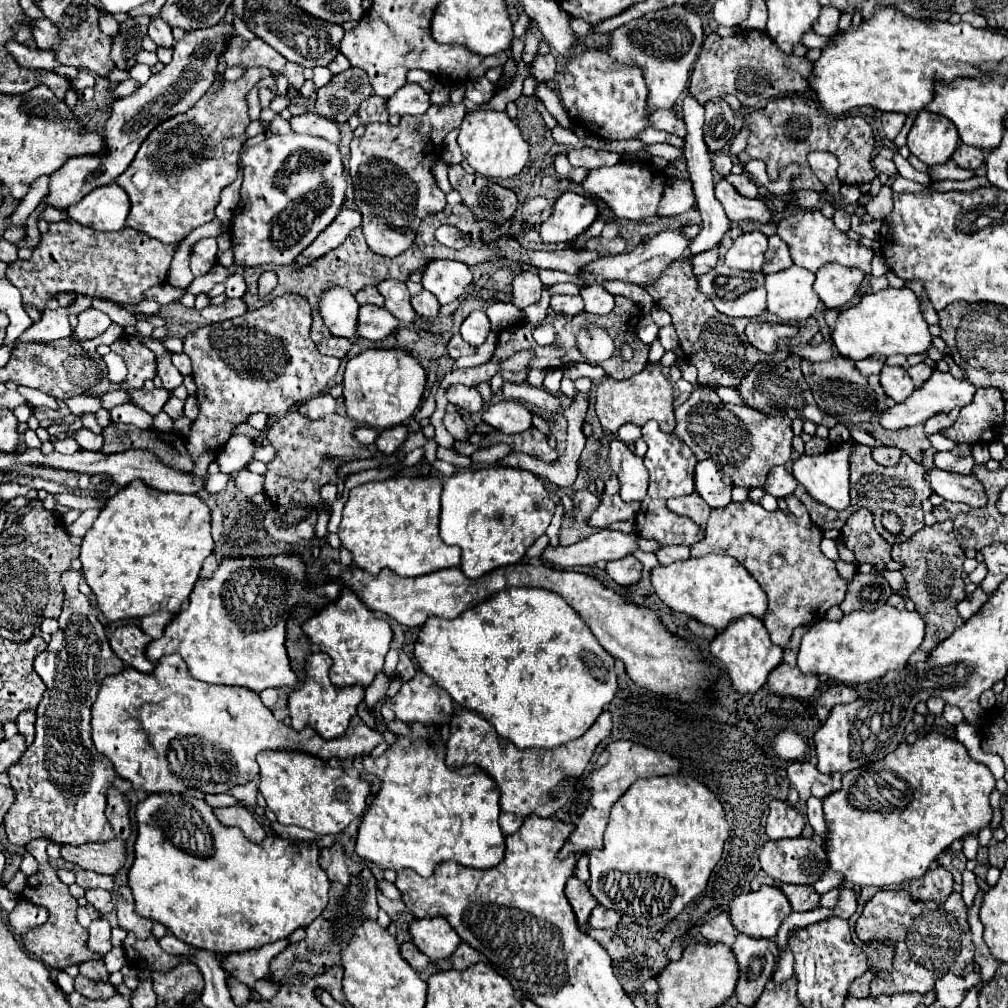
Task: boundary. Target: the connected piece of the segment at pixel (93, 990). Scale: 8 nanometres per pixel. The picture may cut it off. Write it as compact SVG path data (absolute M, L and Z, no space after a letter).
M77 975L75 977L75 991L89 997L89 999L107 999L107 997L113 997L117 993L115 985L111 983L103 983L103 981L91 981L83 975Z

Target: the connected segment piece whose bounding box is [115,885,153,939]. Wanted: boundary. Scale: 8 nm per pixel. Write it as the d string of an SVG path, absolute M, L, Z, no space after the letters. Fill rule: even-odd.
M127 885L121 887L115 909L117 909L117 917L119 917L119 927L121 927L121 929L125 929L125 931L129 931L129 933L135 933L135 937L139 937L139 939L151 937L153 921L141 917L141 915L135 911L135 901L133 901L131 889L129 889Z

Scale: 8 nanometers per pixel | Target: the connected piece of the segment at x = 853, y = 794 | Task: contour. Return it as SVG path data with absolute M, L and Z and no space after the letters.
M931 731L919 737L913 745L903 741L883 761L845 773L843 787L831 793L831 797L823 799L827 821L823 849L827 853L827 865L841 873L849 885L859 887L897 887L909 879L919 879L929 871L937 855L955 839L977 833L989 825L993 817L989 793L993 787L995 777L991 775L989 767L973 761L963 743L957 739Z

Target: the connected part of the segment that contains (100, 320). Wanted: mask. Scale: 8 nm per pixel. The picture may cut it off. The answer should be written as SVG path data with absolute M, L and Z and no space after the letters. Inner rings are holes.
M87 309L83 313L79 313L79 323L71 333L71 341L79 343L83 339L95 339L97 335L101 335L107 327L111 325L111 319L97 309Z

